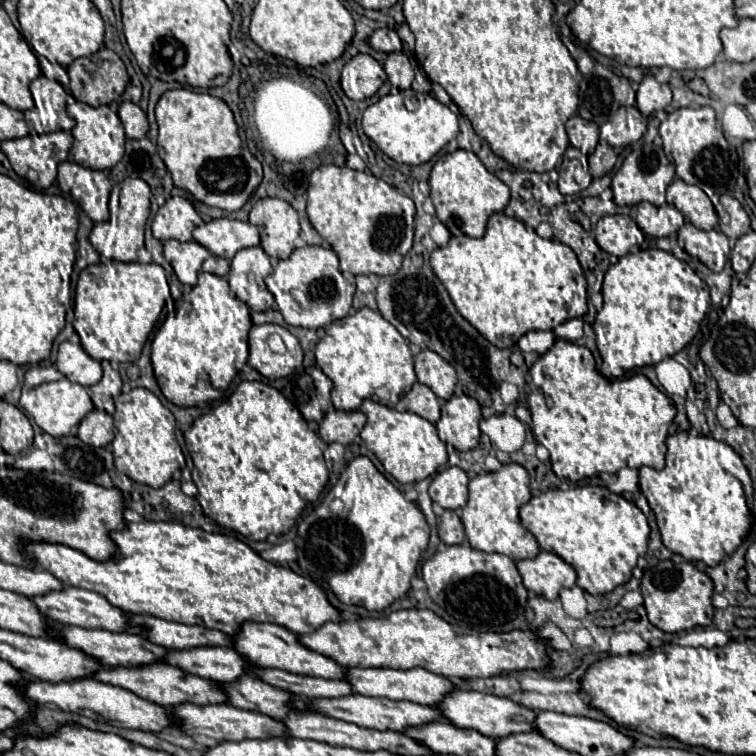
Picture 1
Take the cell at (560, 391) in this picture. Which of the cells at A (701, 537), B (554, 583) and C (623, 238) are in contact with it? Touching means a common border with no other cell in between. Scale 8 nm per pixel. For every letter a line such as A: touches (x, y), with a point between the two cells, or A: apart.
A: touches (664, 458)
B: apart
C: apart

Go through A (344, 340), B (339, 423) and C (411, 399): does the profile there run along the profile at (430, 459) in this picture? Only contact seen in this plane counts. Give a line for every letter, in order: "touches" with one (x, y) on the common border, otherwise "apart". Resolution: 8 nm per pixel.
A: touches (376, 401)
B: touches (365, 422)
C: touches (416, 414)

